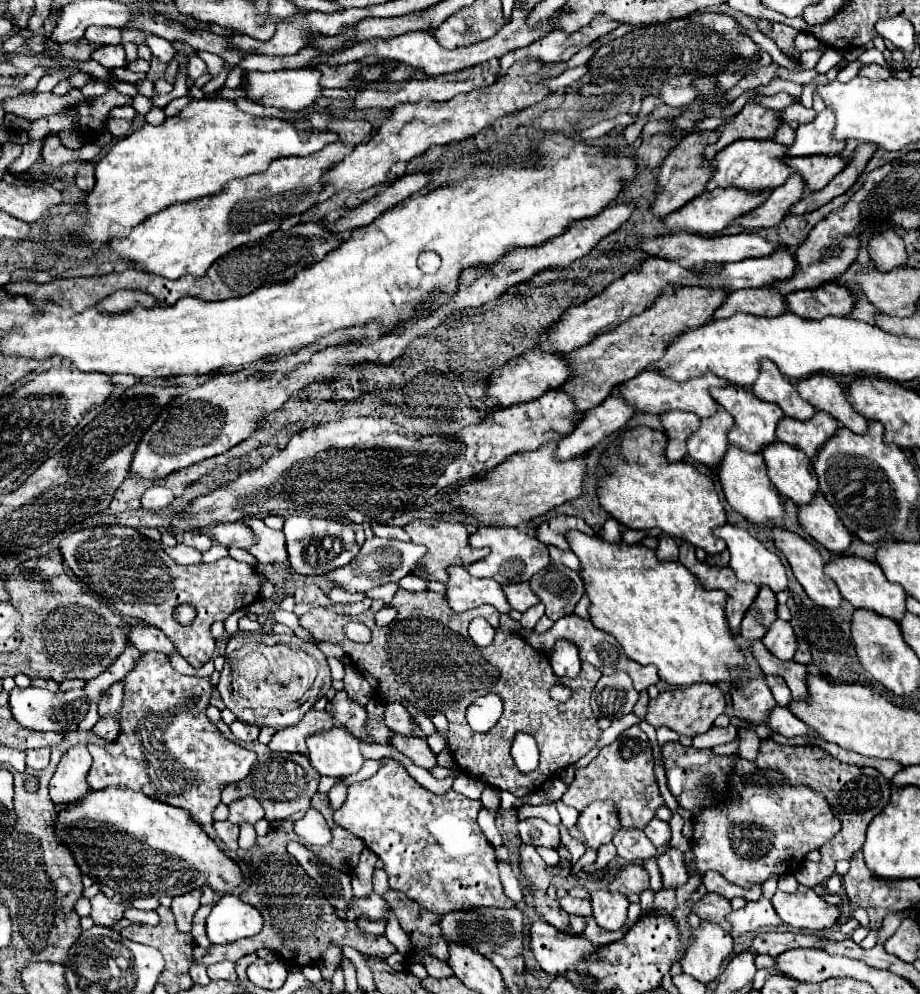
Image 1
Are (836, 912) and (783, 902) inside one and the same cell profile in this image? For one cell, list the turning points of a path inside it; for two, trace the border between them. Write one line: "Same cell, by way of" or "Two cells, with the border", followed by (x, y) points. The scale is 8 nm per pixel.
Same cell, by way of (810, 910)

